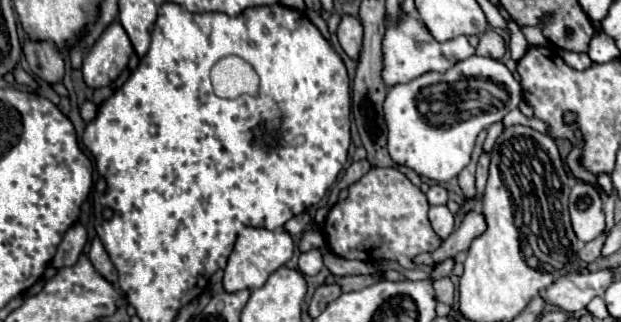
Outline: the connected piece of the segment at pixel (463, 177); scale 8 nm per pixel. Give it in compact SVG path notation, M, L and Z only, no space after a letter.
M481 132L479 134L479 138L477 138L477 144L475 144L475 150L473 150L473 156L471 156L471 162L459 172L459 186L461 186L461 190L463 190L463 194L469 198L469 196L473 196L473 176L475 176L475 166L477 166L477 156L481 154L481 144L483 144L483 140L485 140L485 134L487 132Z

